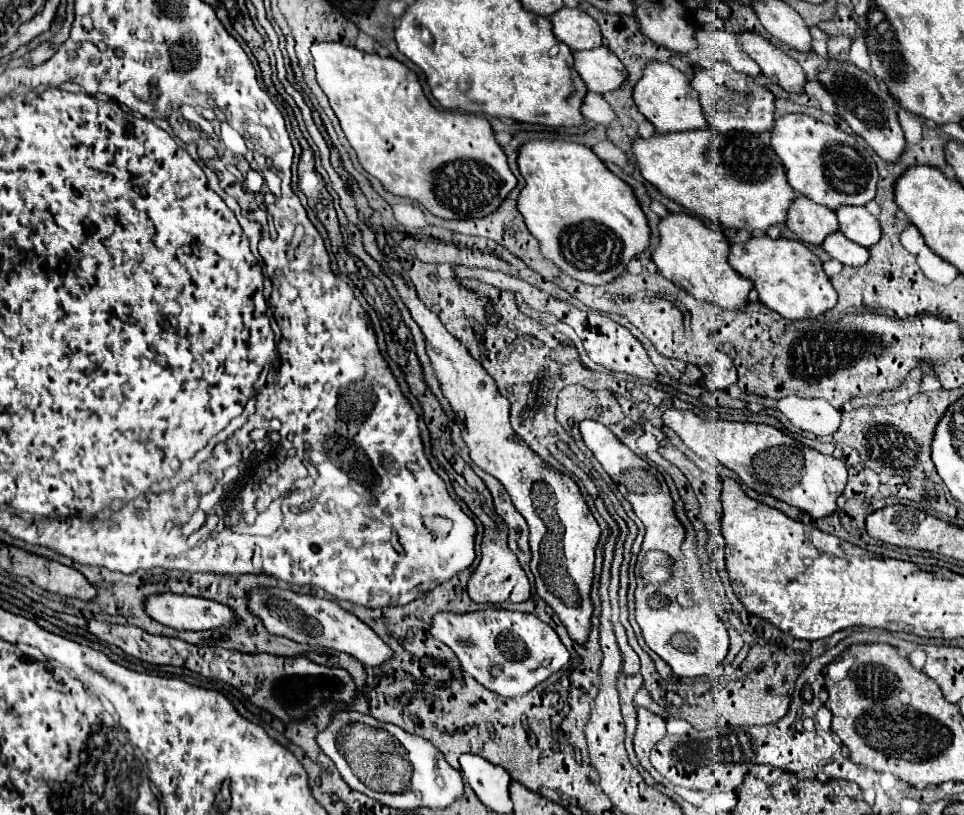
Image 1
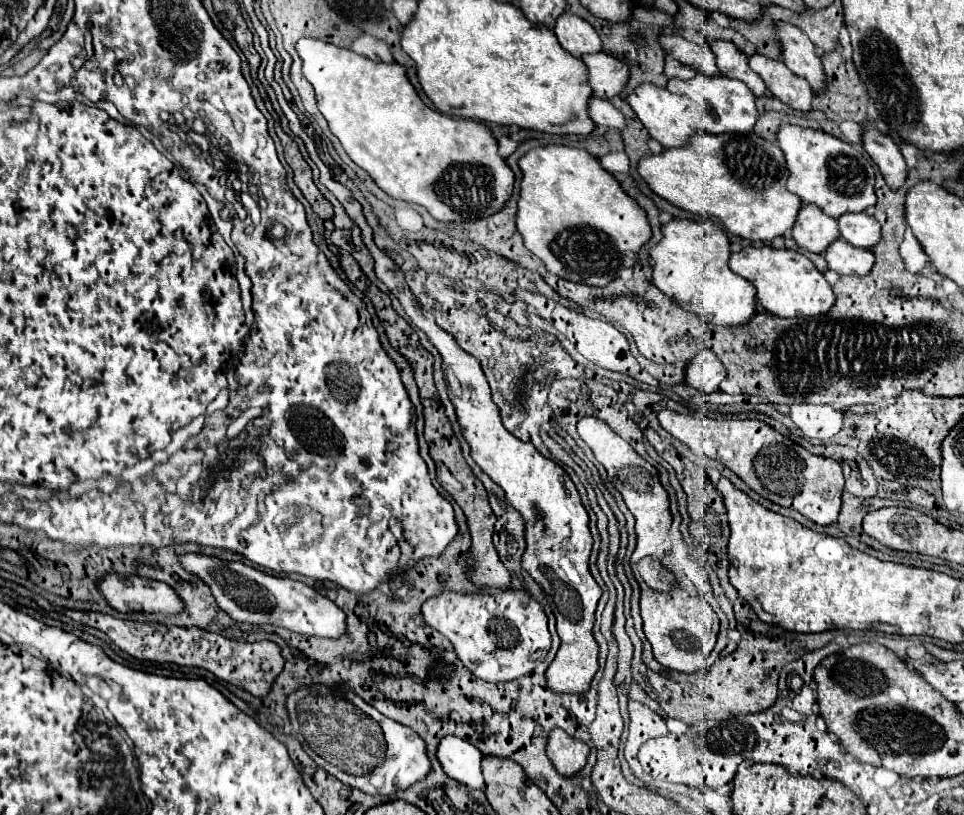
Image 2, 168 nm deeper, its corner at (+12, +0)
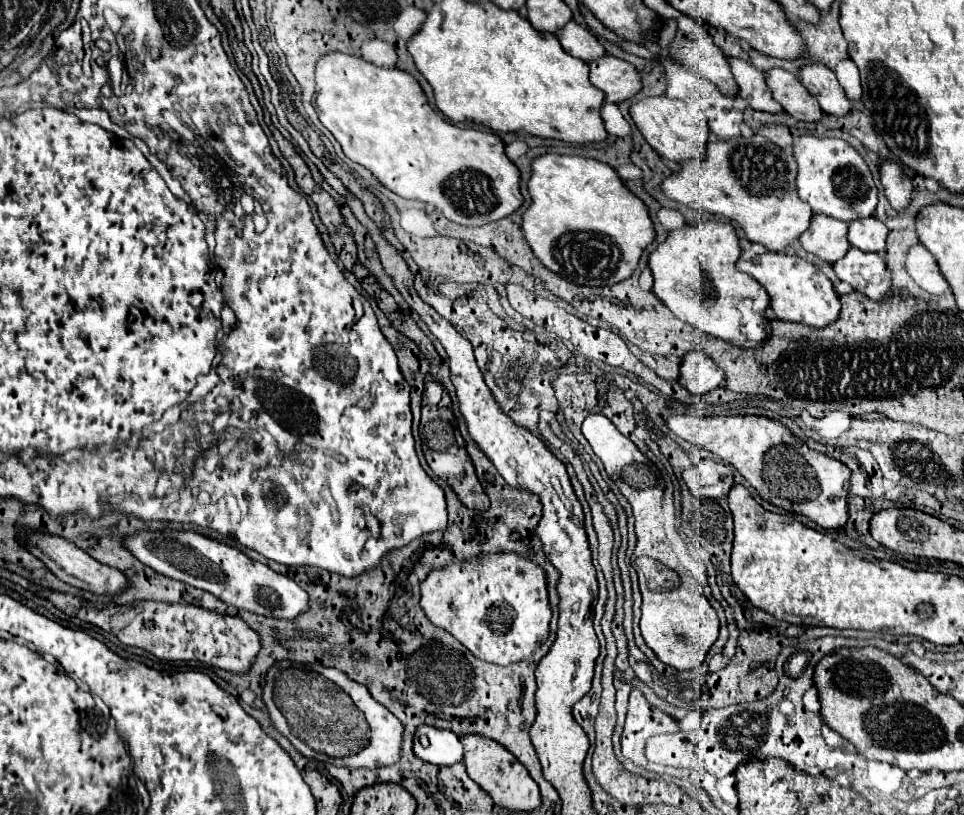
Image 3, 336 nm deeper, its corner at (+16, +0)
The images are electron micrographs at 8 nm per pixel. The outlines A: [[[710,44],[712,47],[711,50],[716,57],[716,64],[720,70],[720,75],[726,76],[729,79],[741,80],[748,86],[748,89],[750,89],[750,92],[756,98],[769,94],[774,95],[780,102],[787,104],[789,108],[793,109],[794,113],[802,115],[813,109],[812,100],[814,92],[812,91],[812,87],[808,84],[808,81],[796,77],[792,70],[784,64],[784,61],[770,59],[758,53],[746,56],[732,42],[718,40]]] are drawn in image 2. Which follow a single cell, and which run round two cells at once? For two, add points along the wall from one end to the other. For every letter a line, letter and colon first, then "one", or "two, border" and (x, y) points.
A: two, border (749, 56), (749, 67), (760, 78), (770, 93)

